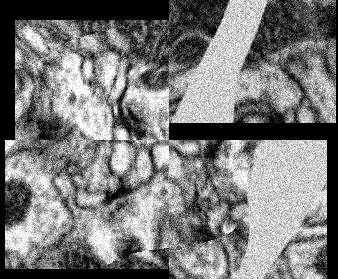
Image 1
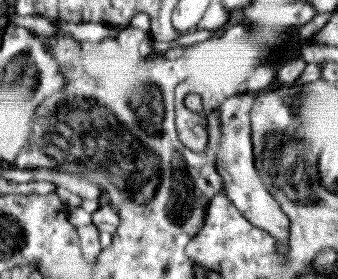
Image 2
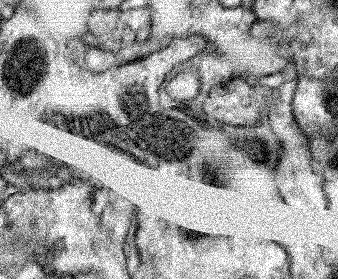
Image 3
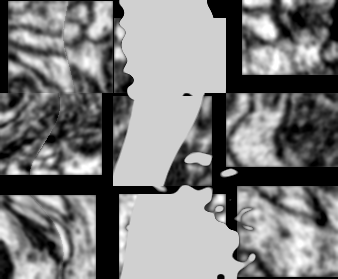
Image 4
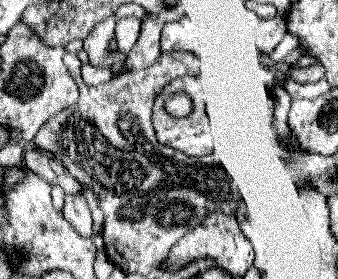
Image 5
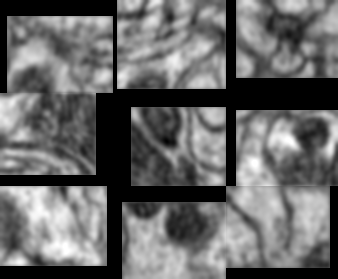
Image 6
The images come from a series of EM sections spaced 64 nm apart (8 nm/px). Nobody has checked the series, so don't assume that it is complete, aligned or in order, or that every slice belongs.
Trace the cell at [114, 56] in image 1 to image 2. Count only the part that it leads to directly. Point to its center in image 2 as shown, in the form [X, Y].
[91, 245]

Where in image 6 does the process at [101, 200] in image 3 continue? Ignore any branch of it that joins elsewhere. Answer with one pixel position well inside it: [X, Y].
[73, 190]

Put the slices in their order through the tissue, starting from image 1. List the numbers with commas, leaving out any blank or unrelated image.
1, 5, 3, 6, 2, 4

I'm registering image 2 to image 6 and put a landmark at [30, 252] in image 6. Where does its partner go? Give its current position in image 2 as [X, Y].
[28, 261]

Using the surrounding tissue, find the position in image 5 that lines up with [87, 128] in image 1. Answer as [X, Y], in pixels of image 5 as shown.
[64, 260]

